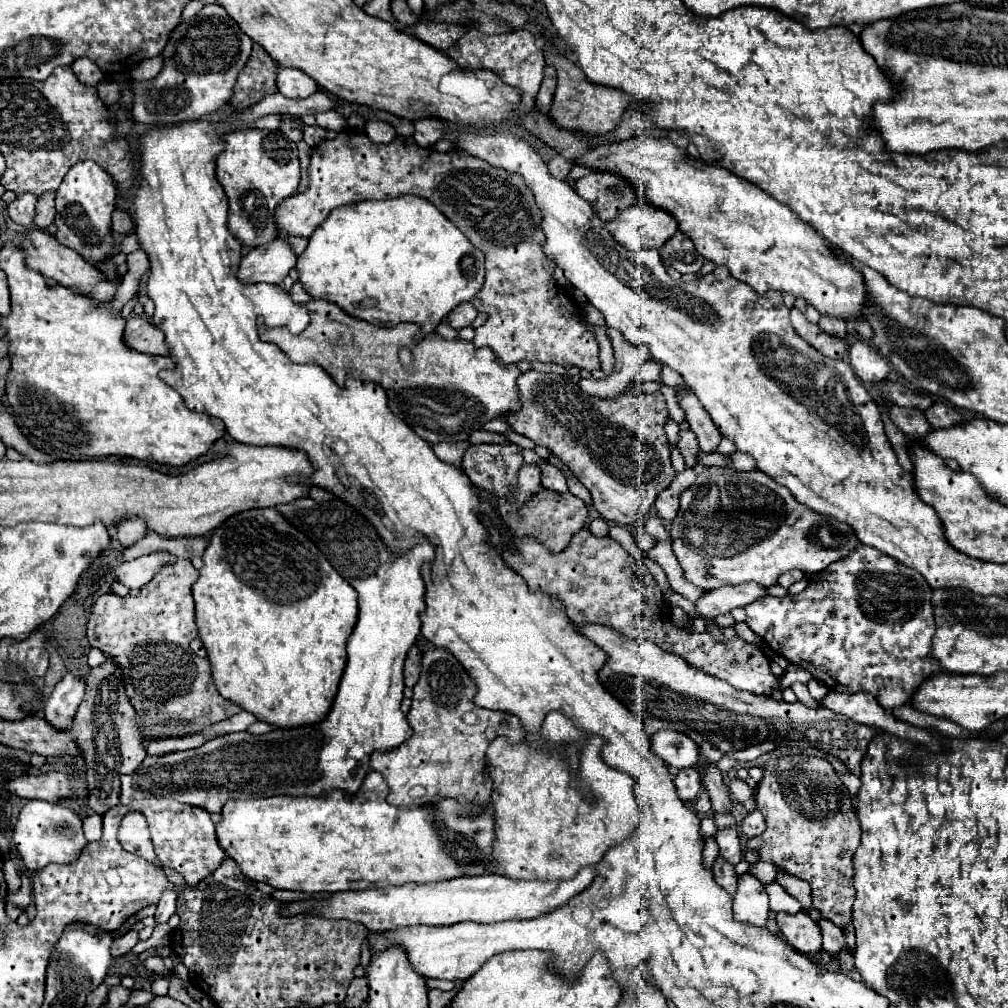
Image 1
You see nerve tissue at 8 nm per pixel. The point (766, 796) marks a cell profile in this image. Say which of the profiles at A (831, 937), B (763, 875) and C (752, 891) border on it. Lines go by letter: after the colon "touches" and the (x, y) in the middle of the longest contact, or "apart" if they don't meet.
A: touches (832, 922)
B: touches (771, 863)
C: apart

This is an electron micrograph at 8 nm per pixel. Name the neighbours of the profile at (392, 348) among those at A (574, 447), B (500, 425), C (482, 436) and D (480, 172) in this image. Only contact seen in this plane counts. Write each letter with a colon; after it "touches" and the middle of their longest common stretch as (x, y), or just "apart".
A: touches (519, 398)
B: touches (491, 420)
C: touches (473, 432)
D: touches (493, 354)

